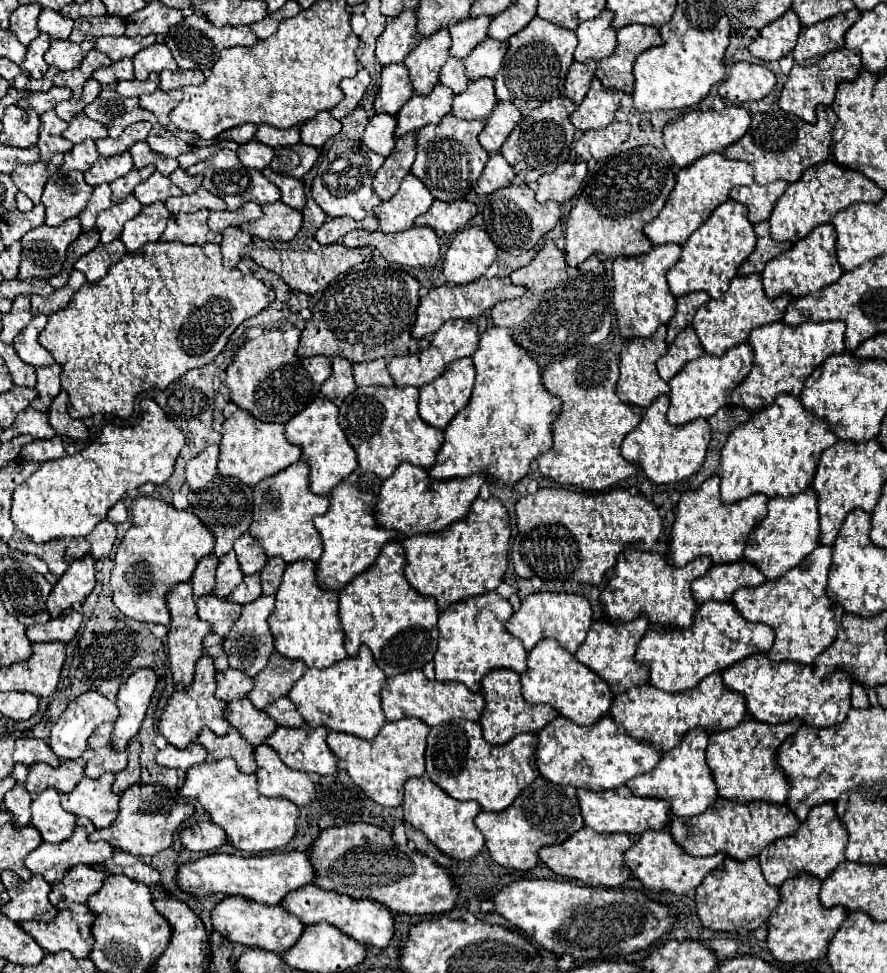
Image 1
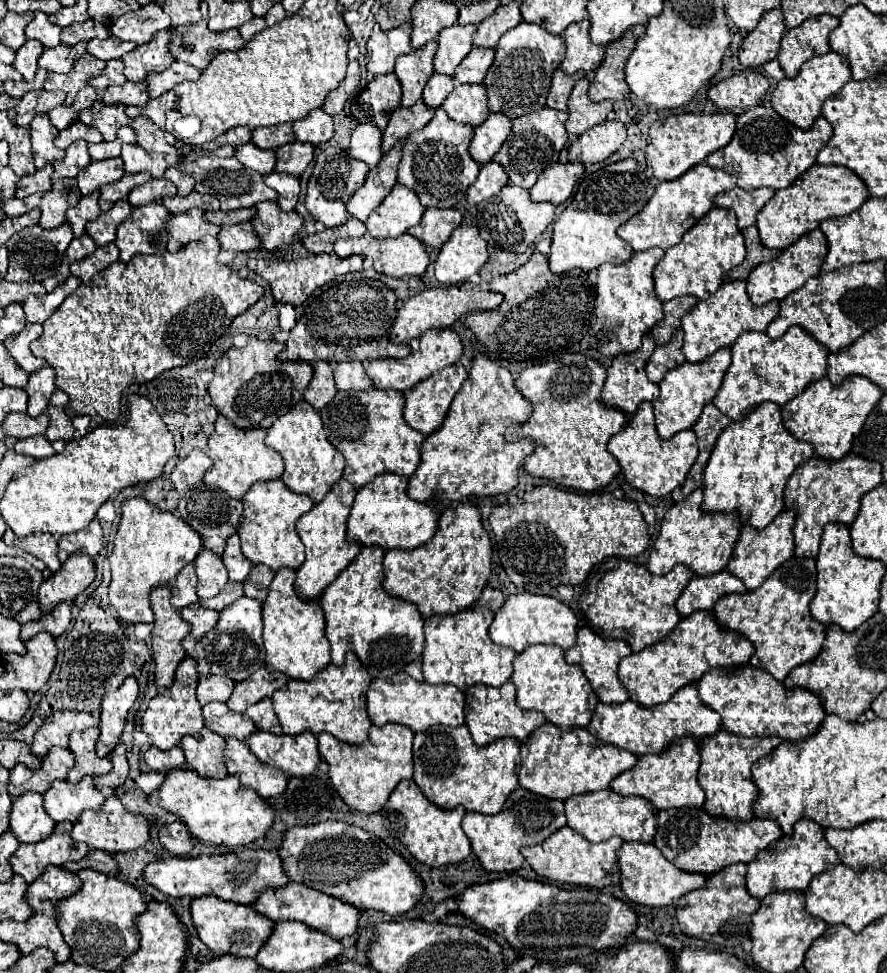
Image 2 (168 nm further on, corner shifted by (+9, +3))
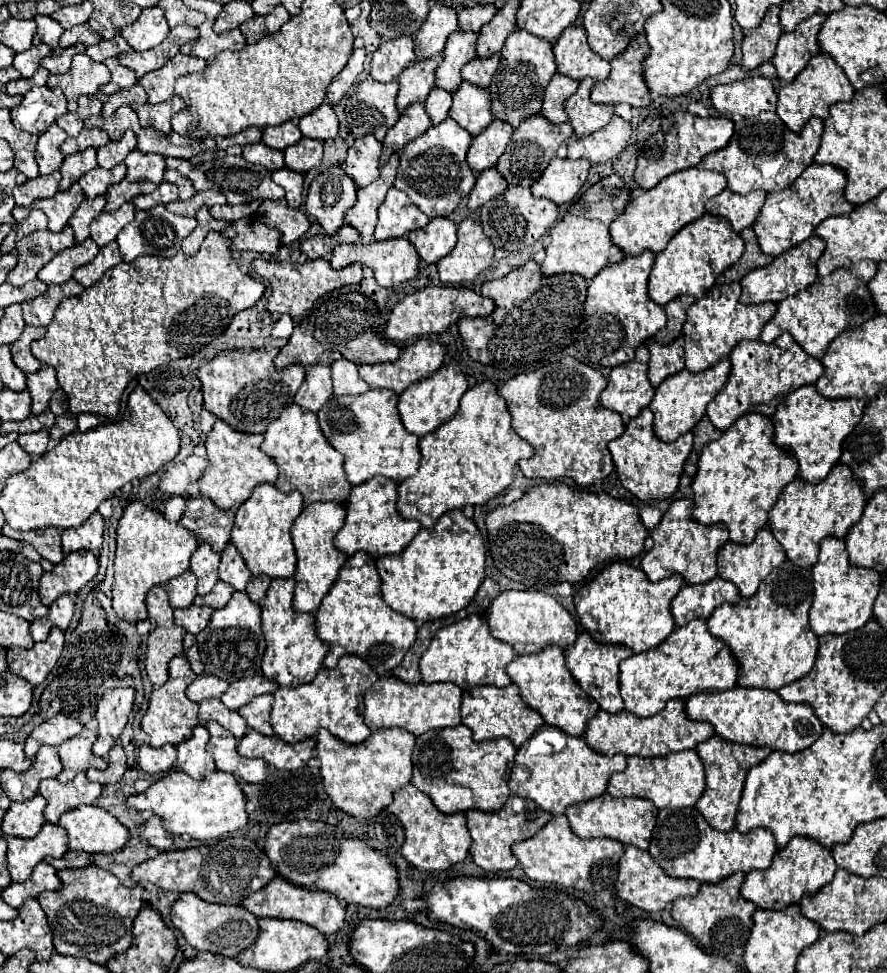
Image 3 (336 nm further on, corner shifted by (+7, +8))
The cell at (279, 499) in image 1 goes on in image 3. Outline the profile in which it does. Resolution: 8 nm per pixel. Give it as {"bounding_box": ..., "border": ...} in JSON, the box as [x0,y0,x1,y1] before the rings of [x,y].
{"bounding_box":[231,483,303,579],"border":[[[269,483],[257,487],[253,495],[237,509],[235,525],[231,531],[231,543],[235,545],[237,553],[243,557],[245,565],[253,575],[267,575],[271,579],[293,577],[297,557],[291,543],[291,527],[301,511],[303,499],[301,495],[297,495],[297,491],[285,495]]]}

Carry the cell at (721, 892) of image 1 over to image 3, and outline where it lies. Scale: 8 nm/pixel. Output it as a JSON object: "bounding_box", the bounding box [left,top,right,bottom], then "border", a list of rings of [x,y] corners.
{"bounding_box":[673,875,757,955],"border":[[[733,875],[733,879],[725,879],[725,883],[719,883],[717,887],[709,887],[707,883],[703,883],[695,897],[683,897],[673,901],[673,919],[685,929],[687,935],[699,941],[703,951],[709,955],[743,953],[753,925],[753,913],[757,909],[753,907],[753,903],[741,899],[739,887],[743,879],[745,875]]]}

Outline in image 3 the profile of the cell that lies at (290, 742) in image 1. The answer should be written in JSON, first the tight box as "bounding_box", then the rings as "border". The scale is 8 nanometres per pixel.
{"bounding_box":[237,729,315,769],"border":[[[253,729],[245,733],[245,737],[237,743],[237,751],[243,757],[259,757],[265,759],[271,767],[277,769],[299,769],[309,757],[313,757],[315,739],[299,741],[297,745],[283,743],[277,737],[265,737]]]}

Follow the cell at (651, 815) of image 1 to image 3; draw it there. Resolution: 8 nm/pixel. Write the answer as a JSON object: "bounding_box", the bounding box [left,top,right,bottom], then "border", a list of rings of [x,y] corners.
{"bounding_box":[565,795,657,849],"border":[[[601,795],[597,799],[579,803],[575,807],[569,807],[565,813],[571,825],[571,831],[581,839],[595,839],[595,837],[607,837],[621,841],[623,845],[635,845],[637,849],[647,849],[655,826],[657,809],[651,801],[643,801],[637,797],[625,797],[625,799],[613,799],[611,795]]]}

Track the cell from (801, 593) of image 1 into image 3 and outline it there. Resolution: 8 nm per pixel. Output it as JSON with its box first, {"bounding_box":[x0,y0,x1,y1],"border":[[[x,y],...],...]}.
{"bounding_box":[707,561,819,691],"border":[[[783,561],[763,581],[757,593],[741,599],[737,607],[721,605],[707,619],[707,629],[721,639],[739,665],[737,685],[777,691],[805,677],[817,657],[819,639],[809,627],[809,607],[813,599],[811,569]]]}

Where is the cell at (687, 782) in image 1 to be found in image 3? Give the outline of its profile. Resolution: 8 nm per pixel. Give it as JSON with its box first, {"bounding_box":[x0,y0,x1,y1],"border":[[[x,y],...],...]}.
{"bounding_box":[607,749,705,809],"border":[[[693,749],[667,755],[665,759],[627,759],[627,769],[615,773],[607,783],[611,797],[639,797],[651,801],[657,809],[693,807],[705,791],[703,763]]]}

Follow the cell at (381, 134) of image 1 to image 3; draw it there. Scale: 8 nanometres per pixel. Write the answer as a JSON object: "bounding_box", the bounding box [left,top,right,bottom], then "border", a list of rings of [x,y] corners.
{"bounding_box":[343,135,383,189],"border":[[[367,135],[365,139],[353,143],[343,163],[343,171],[355,181],[357,189],[367,187],[377,177],[381,149],[383,145],[377,139],[373,139],[373,135]]]}

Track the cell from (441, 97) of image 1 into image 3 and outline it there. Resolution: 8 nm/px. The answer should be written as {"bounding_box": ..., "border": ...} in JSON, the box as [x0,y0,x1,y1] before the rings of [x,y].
{"bounding_box":[379,103,431,165],"border":[[[421,103],[407,107],[405,113],[399,117],[399,121],[387,131],[383,139],[383,155],[379,163],[385,165],[393,153],[399,153],[407,143],[411,143],[415,137],[419,137],[429,127],[431,127],[431,119],[425,113]]]}

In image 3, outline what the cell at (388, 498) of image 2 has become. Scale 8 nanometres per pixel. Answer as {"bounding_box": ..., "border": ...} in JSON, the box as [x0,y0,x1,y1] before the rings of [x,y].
{"bounding_box":[333,477,421,559],"border":[[[373,477],[361,485],[353,487],[347,507],[345,507],[347,509],[345,525],[333,539],[333,545],[339,551],[343,551],[345,555],[365,551],[373,559],[401,553],[411,543],[411,539],[417,535],[421,525],[417,521],[401,519],[395,507],[397,507],[397,483],[393,483],[391,479]]]}

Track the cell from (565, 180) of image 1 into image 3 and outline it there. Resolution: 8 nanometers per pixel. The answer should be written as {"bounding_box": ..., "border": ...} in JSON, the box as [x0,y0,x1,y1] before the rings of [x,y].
{"bounding_box":[531,159,589,205],"border":[[[551,159],[549,167],[543,171],[539,181],[531,187],[531,193],[535,197],[551,199],[557,205],[571,203],[577,199],[581,187],[587,181],[589,175],[589,163],[583,159],[571,161],[571,159]]]}

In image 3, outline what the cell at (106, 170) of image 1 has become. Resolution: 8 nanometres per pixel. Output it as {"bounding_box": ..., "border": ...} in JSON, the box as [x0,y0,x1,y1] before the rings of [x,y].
{"bounding_box":[79,163,125,199],"border":[[[123,163],[113,167],[113,169],[109,169],[109,171],[105,171],[101,167],[95,167],[93,171],[89,171],[89,175],[81,177],[79,185],[81,185],[85,197],[95,199],[99,195],[105,195],[111,185],[123,181],[123,177],[125,177],[125,165]]]}

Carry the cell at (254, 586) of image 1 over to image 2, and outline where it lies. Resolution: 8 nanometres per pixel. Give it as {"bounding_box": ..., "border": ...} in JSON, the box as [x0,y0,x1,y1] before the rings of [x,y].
{"bounding_box":[201,582,243,610],"border":[[[227,582],[225,588],[215,596],[215,598],[209,598],[209,600],[201,600],[201,604],[205,608],[213,608],[213,610],[223,610],[227,608],[229,604],[233,604],[235,600],[239,600],[243,596],[243,582]]]}

